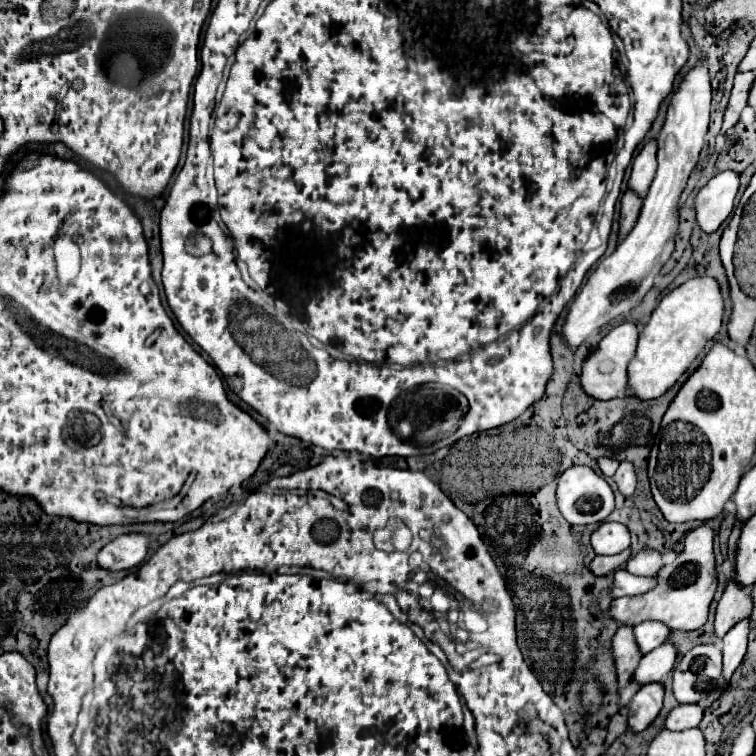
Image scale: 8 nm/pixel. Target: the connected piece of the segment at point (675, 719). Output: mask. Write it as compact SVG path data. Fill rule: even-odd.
M697 704L677 706L665 718L665 728L667 730L687 730L687 728L695 728L695 726L699 726L701 718L703 718L703 710Z

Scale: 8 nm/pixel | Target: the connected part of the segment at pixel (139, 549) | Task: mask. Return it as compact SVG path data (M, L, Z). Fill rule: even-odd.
M123 534L109 542L97 556L97 564L103 570L119 572L139 566L147 556L149 540L145 534Z

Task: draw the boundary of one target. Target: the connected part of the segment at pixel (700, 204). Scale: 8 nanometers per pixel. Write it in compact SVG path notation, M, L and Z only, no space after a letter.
M721 172L713 176L695 198L697 226L705 234L713 234L733 212L735 194L739 190L739 174Z

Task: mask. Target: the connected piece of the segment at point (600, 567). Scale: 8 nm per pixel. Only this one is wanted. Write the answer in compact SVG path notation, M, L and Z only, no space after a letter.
M625 550L621 554L615 554L615 556L595 556L595 560L591 562L591 572L597 574L597 576L605 576L605 574L611 574L613 570L621 568L631 556L631 550Z

